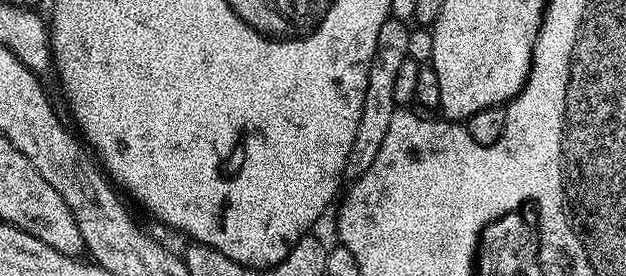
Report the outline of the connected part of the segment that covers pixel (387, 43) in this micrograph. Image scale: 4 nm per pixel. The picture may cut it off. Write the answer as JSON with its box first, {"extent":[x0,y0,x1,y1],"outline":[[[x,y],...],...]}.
{"extent":[345,19,410,179],"outline":[[[390,19],[379,27],[379,39],[375,47],[375,55],[371,59],[371,71],[367,75],[367,95],[363,95],[363,115],[359,115],[359,127],[355,127],[355,143],[351,143],[351,155],[345,164],[345,177],[356,179],[362,177],[375,163],[375,155],[379,155],[379,147],[383,147],[383,139],[387,139],[387,127],[391,127],[391,119],[397,112],[395,99],[395,75],[399,75],[399,67],[410,60],[407,39],[410,26],[401,19]]]}

